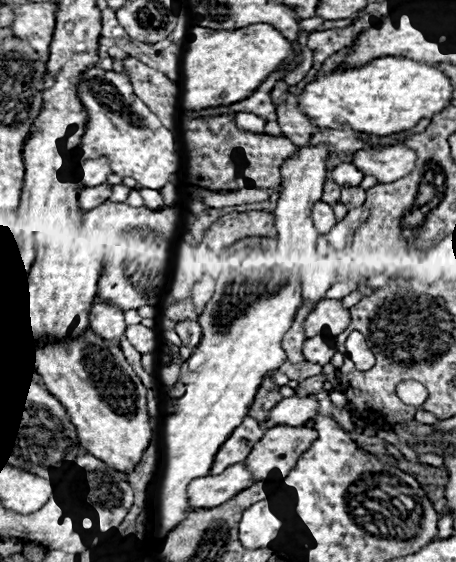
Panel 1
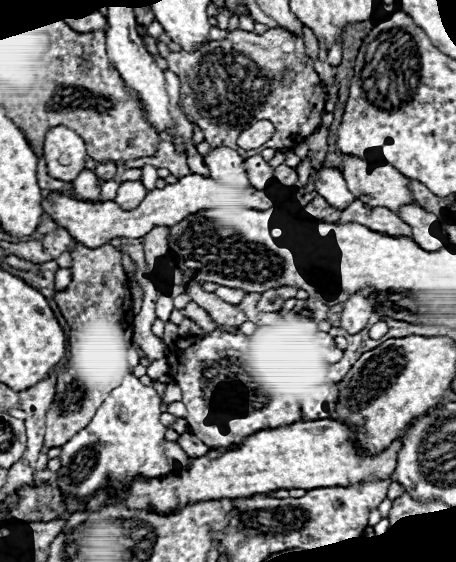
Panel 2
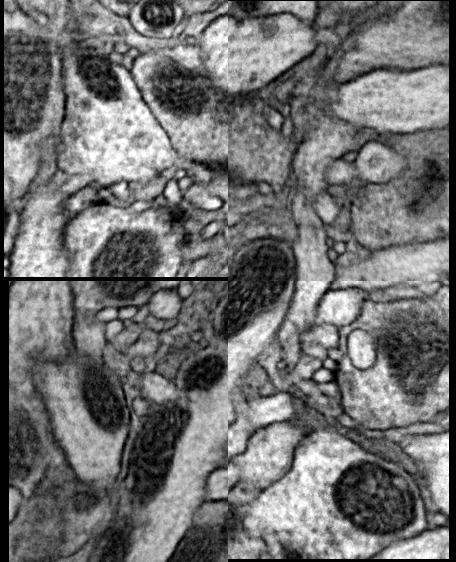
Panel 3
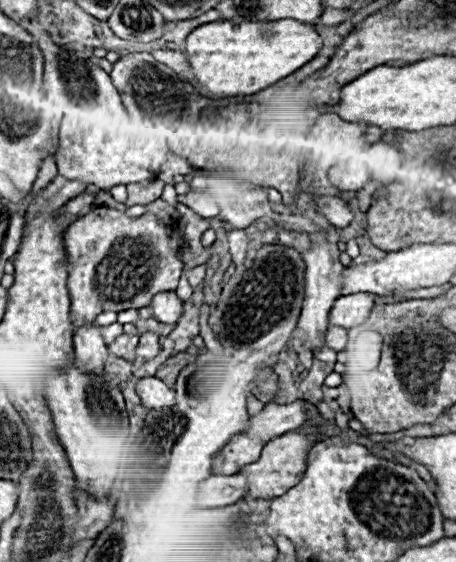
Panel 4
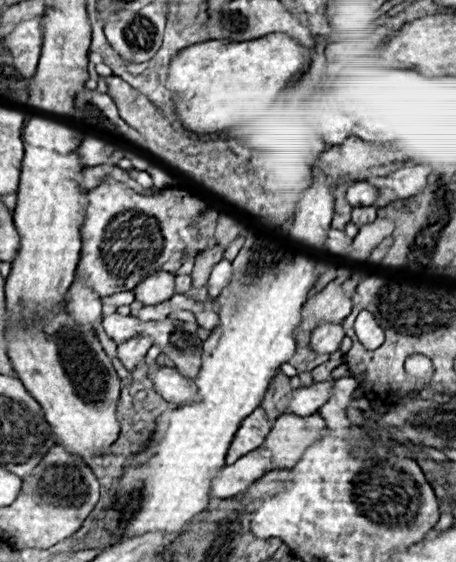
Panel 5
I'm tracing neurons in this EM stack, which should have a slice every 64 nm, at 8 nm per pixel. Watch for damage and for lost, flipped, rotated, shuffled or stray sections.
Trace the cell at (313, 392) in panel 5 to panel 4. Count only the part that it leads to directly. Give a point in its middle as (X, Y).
(275, 420)

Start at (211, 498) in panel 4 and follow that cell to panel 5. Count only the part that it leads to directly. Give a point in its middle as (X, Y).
(232, 482)

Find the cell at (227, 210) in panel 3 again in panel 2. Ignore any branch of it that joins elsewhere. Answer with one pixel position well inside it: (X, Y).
(164, 304)

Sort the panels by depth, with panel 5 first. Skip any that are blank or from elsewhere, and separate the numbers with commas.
5, 1, 2, 3, 4

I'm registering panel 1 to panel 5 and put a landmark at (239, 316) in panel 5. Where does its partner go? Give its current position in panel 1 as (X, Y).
(227, 332)

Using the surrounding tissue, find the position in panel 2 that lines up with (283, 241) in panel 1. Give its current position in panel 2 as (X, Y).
(162, 220)

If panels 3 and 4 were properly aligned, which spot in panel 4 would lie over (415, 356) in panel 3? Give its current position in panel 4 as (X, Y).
(416, 354)

